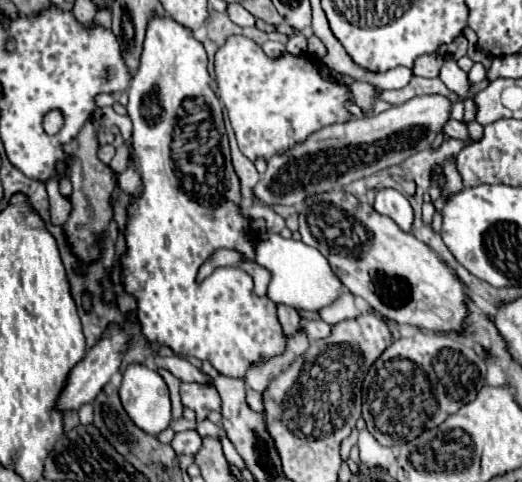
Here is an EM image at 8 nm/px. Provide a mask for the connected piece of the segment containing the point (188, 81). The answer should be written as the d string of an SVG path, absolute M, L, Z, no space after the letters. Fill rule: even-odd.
M151 16L147 22L147 34L143 42L143 54L139 70L135 72L131 86L127 90L129 104L127 112L133 120L133 152L139 162L139 170L143 176L143 196L133 200L128 207L128 222L125 228L127 254L123 256L123 284L129 294L137 298L139 320L143 326L143 336L157 342L167 344L177 354L195 356L199 360L209 360L213 368L225 376L245 378L247 368L253 362L267 360L285 350L285 336L281 332L281 324L275 314L275 304L269 298L255 296L253 280L247 272L239 268L217 268L203 284L195 282L199 266L219 248L235 248L243 252L247 258L255 258L253 238L249 236L249 220L239 212L239 178L235 172L213 174L217 178L217 186L213 188L211 198L195 198L193 192L185 192L181 188L181 180L175 172L175 162L171 158L171 140L175 130L175 118L181 102L191 96L203 96L211 116L211 128L207 134L225 134L221 102L211 86L213 78L207 70L207 52L199 40L193 38L191 30L183 24L175 22L169 16Z

